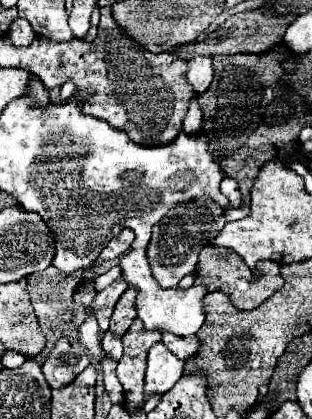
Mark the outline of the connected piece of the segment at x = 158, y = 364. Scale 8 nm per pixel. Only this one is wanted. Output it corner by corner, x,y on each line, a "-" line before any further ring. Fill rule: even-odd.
161,341
155,343
149,349
149,357
147,357
147,373
145,373
145,397
151,393
167,393
183,375
183,361
177,359

